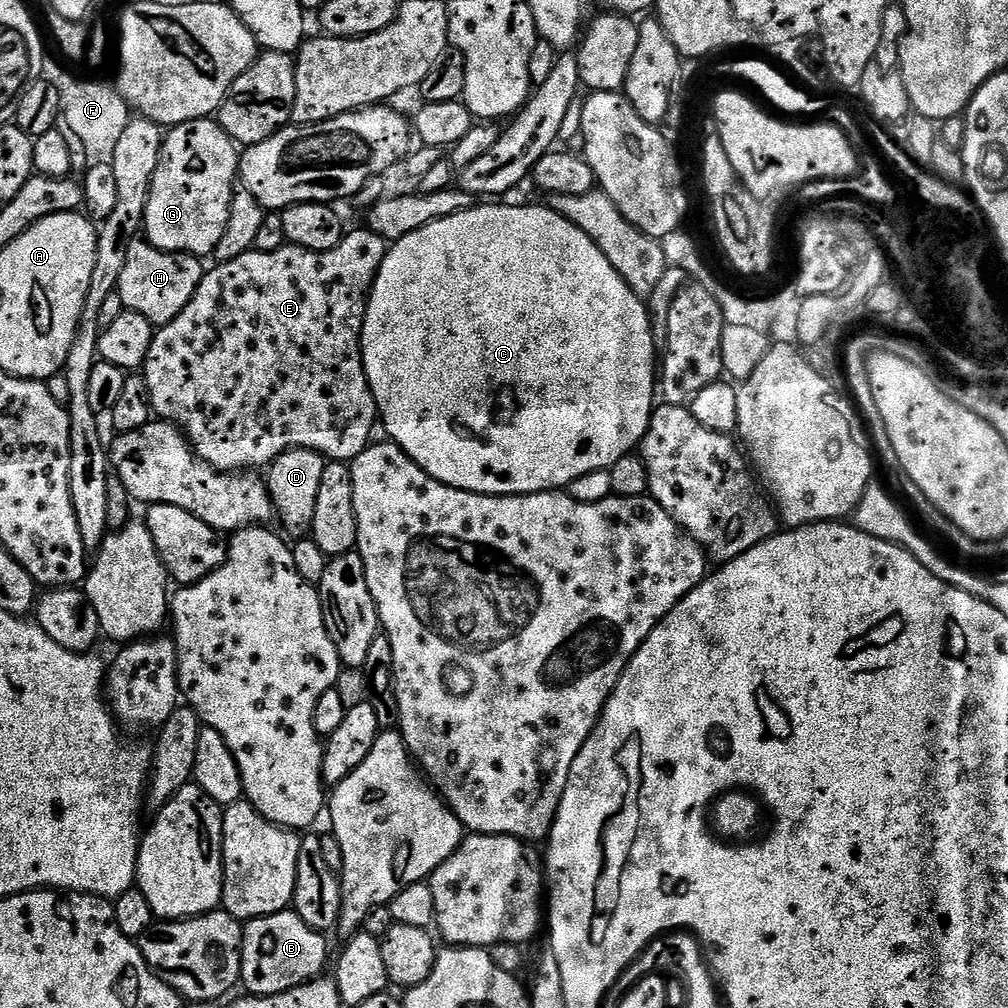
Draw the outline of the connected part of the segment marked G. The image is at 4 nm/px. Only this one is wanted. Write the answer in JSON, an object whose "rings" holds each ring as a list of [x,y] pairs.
{"rings":[[[215,119],[191,120],[169,127],[146,202],[142,232],[148,243],[164,252],[188,252],[201,258],[211,257],[222,234],[226,234],[232,189],[238,183],[240,157],[236,141],[226,134],[226,130]]]}

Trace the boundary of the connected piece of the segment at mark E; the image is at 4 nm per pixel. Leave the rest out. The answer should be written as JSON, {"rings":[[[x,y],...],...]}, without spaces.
{"rings":[[[367,226],[357,232],[345,231],[342,242],[334,250],[311,252],[305,248],[285,246],[273,252],[255,250],[242,254],[225,264],[209,267],[194,298],[169,324],[163,325],[153,335],[148,357],[144,359],[142,375],[150,390],[153,413],[161,421],[175,424],[184,433],[197,456],[201,456],[211,468],[218,472],[239,472],[241,470],[264,470],[269,464],[291,448],[309,448],[320,453],[329,461],[351,462],[370,443],[370,430],[378,422],[376,399],[368,385],[364,356],[360,353],[360,335],[364,329],[364,315],[368,309],[368,296],[372,293],[372,283],[376,281],[376,271],[384,256],[380,253],[383,239]]]}

